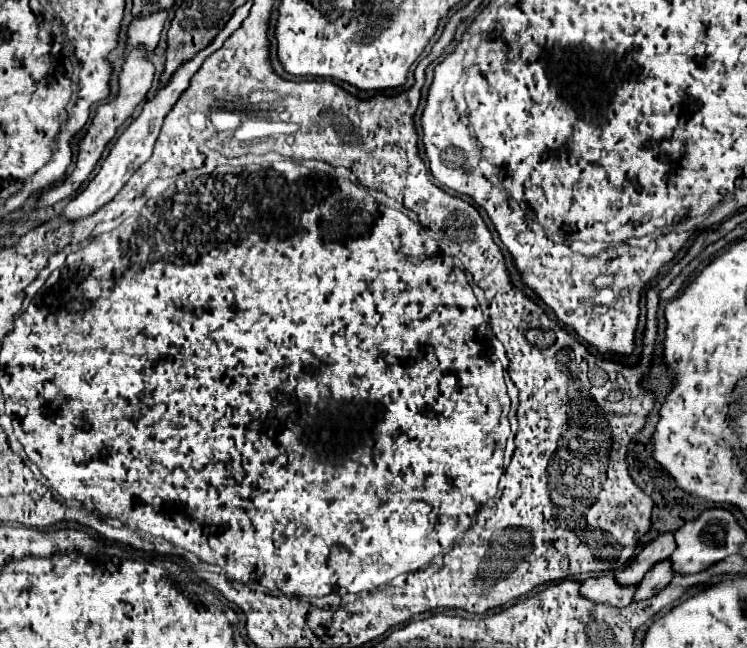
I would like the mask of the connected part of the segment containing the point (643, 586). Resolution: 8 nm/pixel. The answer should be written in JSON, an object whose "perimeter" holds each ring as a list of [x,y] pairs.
{"perimeter":[[[670,561],[658,563],[656,567],[652,567],[652,571],[646,573],[642,583],[638,585],[634,601],[644,601],[644,599],[650,599],[650,597],[658,595],[660,589],[664,589],[670,583],[670,579],[672,579],[672,565],[670,565]]]}

